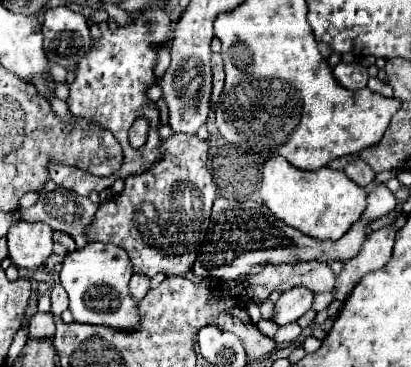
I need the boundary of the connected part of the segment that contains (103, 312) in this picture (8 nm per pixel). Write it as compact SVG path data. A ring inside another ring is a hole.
M91 243L69 253L59 273L61 285L69 295L69 311L77 323L107 325L115 329L135 329L139 325L137 303L129 297L129 279L133 275L127 253L117 245Z

